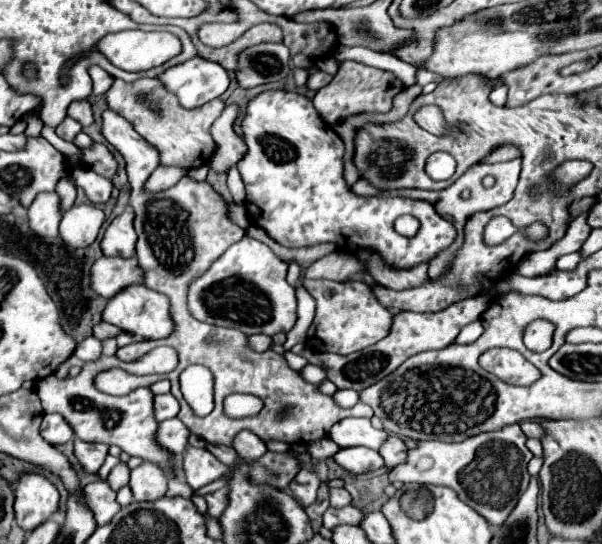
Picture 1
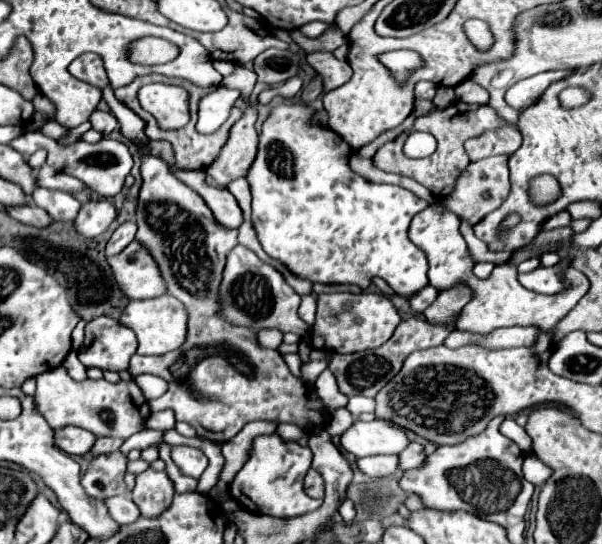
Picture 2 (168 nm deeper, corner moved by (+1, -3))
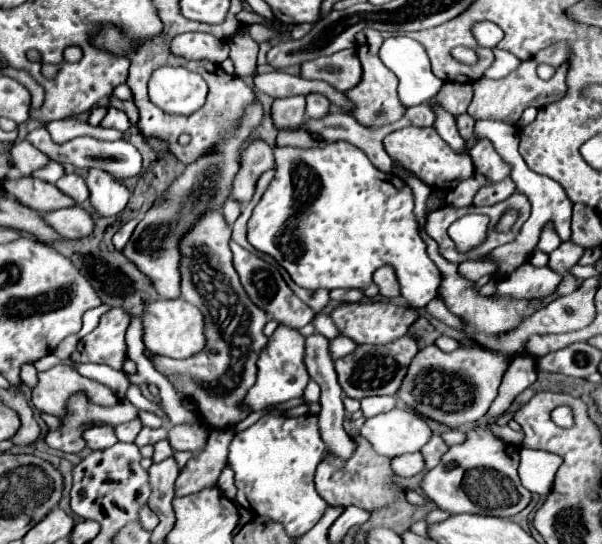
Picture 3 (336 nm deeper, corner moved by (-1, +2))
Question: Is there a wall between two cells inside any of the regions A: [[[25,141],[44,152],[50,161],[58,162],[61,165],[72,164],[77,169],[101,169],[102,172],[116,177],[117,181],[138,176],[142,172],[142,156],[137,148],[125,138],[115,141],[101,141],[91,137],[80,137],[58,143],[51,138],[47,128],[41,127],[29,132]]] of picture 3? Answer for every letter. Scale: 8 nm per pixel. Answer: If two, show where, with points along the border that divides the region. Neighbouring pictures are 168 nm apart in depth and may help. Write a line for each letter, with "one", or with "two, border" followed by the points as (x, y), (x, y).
A: one

